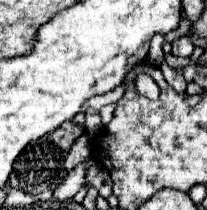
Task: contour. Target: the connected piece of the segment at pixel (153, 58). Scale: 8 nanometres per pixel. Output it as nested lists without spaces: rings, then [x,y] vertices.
[[[155,36],[155,38],[151,40],[151,50],[149,50],[149,58],[147,58],[149,64],[159,66],[159,64],[165,60],[165,54],[163,54],[161,46],[163,46],[163,36]]]

